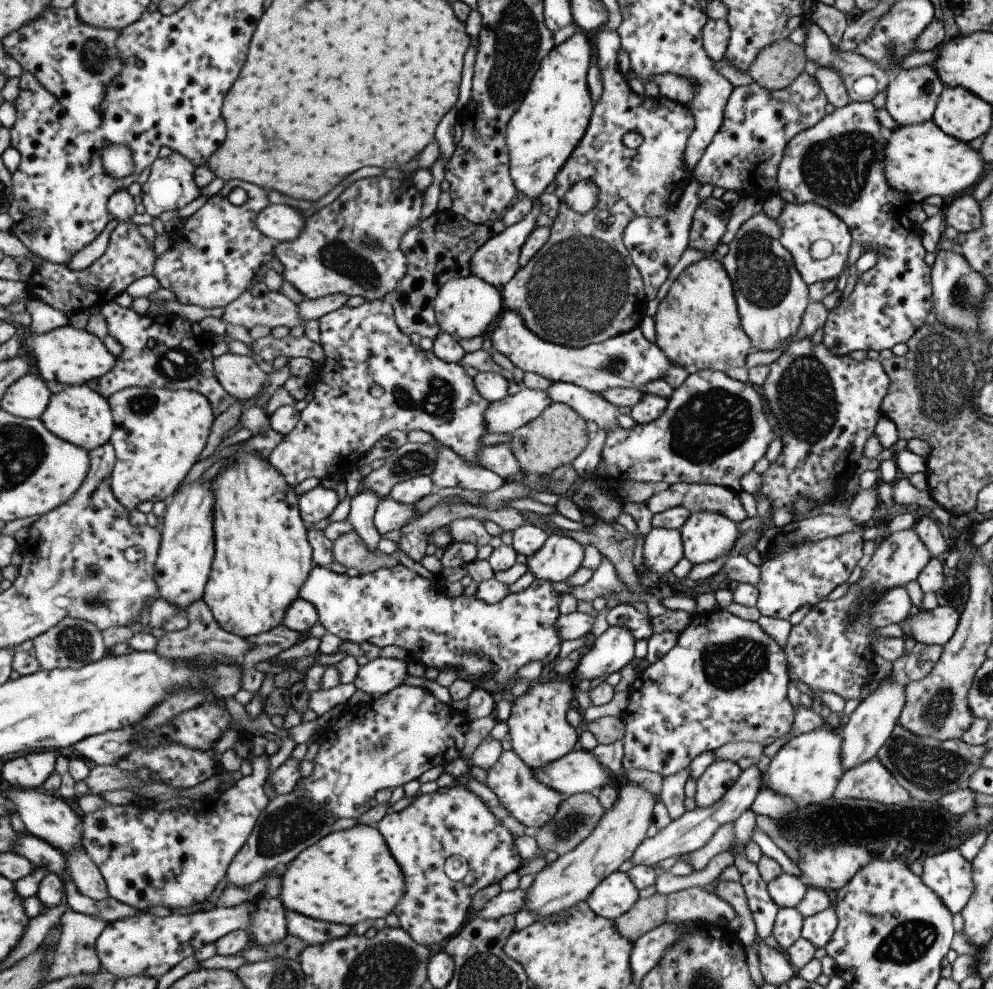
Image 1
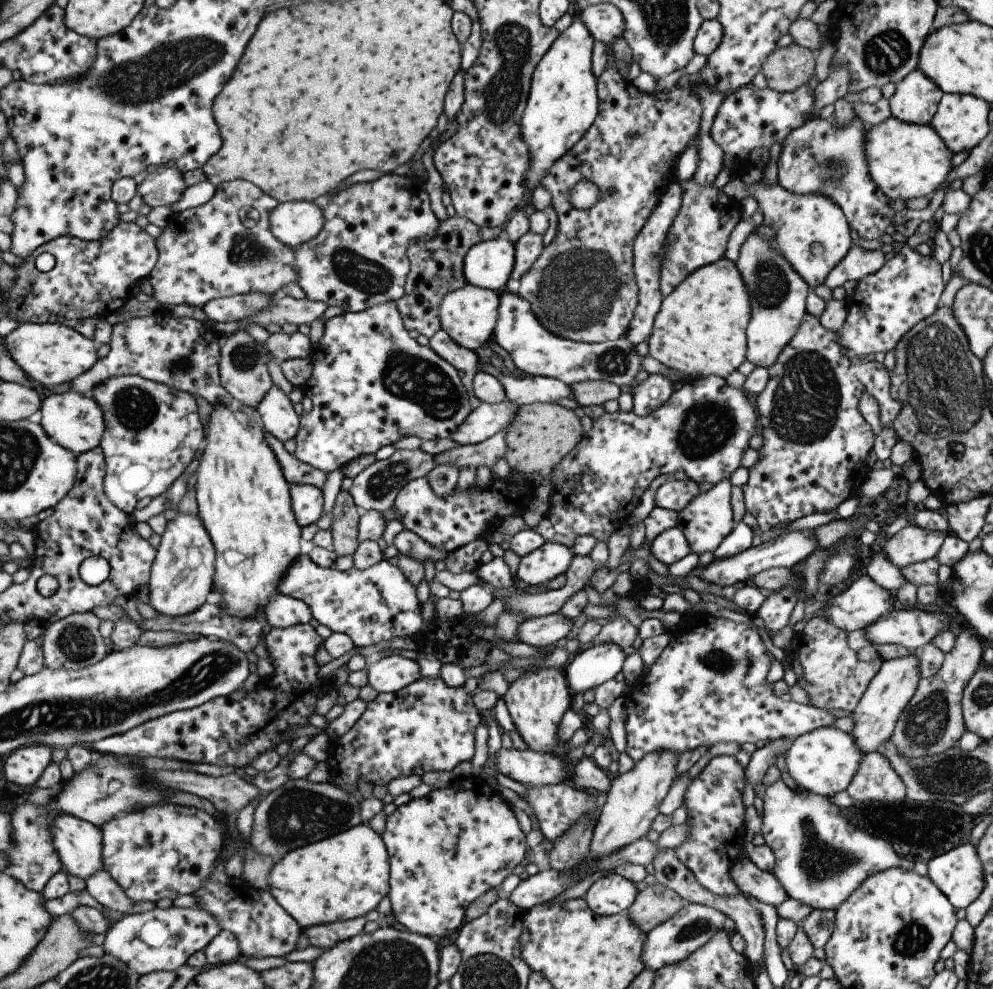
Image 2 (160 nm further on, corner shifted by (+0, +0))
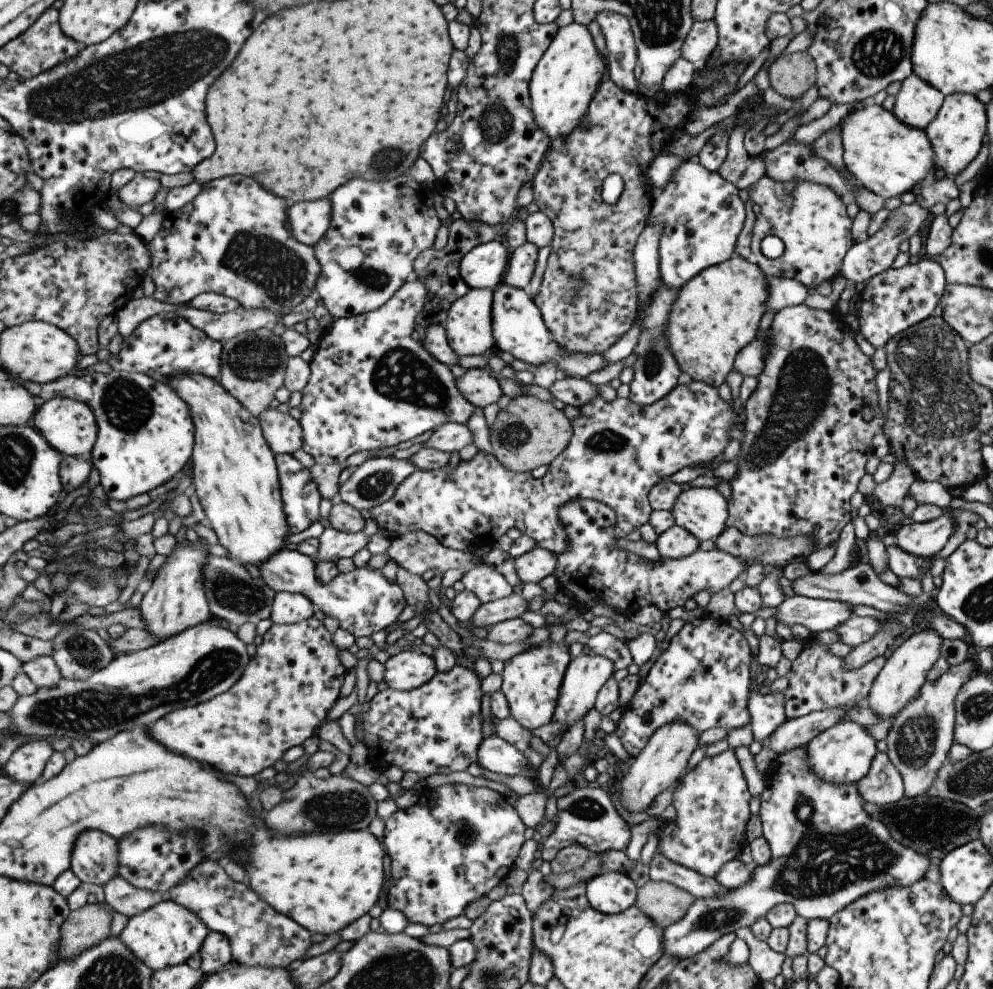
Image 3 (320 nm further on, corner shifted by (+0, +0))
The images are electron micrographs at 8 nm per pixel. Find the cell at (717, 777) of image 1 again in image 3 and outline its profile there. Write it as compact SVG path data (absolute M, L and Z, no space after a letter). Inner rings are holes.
M731 748L712 757L703 757L695 768L687 771L672 790L671 806L675 809L675 819L657 834L656 852L671 862L683 865L700 875L712 877L722 864L735 859L738 850L745 844L745 824L750 816L750 799L745 779Z

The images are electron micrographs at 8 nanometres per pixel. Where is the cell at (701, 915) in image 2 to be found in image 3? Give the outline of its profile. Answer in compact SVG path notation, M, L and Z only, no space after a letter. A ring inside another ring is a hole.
M806 745L793 747L776 755L773 766L771 766L767 774L764 775L764 781L765 786L761 794L757 796L760 800L758 817L760 818L762 826L762 837L767 841L770 850L769 860L765 864L755 865L750 872L748 881L745 881L745 884L739 885L737 888L728 891L723 890L723 893L720 895L695 899L681 919L664 928L662 932L664 953L676 956L679 959L693 956L720 936L727 933L734 933L737 929L749 928L757 919L763 918L767 914L767 911L772 909L775 905L790 904L795 909L797 915L806 918L808 921L811 919L823 919L827 921L833 914L839 912L842 908L845 908L845 906L850 905L859 897L869 894L871 891L878 891L886 889L887 887L908 887L923 879L923 874L925 874L925 870L927 870L927 866L930 864L927 855L915 852L915 850L911 850L910 848L901 846L899 842L895 842L889 835L887 828L881 824L881 821L875 820L875 817L865 813L865 810L862 808L865 802L859 794L856 783L836 785L835 783L828 783L816 777L816 774L808 769Z

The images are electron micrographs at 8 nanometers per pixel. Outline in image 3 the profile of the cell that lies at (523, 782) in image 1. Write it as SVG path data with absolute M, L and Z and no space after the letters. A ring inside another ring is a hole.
M578 782L575 787L574 792L556 800L556 825L537 854L545 862L553 860L559 850L569 845L585 847L591 856L597 856L609 851L624 851L630 841L630 827L615 811L607 793L595 784Z

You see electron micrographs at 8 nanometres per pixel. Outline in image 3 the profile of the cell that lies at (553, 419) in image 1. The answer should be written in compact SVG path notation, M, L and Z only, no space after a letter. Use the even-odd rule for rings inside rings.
M517 395L509 400L505 408L497 411L493 420L492 433L488 434L492 455L507 470L530 472L537 466L547 466L570 440L570 420L549 401L534 396Z

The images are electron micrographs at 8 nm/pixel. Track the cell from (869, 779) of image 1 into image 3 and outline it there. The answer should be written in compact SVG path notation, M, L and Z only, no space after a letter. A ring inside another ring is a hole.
M877 751L867 774L856 782L864 802L889 804L903 796L902 778L884 751Z

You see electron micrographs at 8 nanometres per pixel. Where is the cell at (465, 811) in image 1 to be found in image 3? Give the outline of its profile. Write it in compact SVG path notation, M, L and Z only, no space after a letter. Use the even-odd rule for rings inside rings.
M431 782L412 806L397 809L384 822L380 840L390 864L387 906L401 912L408 923L442 926L450 918L461 915L470 902L486 896L493 886L501 884L513 868L513 860L524 841L525 828L515 807L506 801L500 791L461 783L439 786Z

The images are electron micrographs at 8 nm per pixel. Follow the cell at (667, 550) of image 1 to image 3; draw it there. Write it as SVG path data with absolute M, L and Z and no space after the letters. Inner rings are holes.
M673 525L657 535L655 540L659 556L680 559L698 549L699 541L684 528Z

